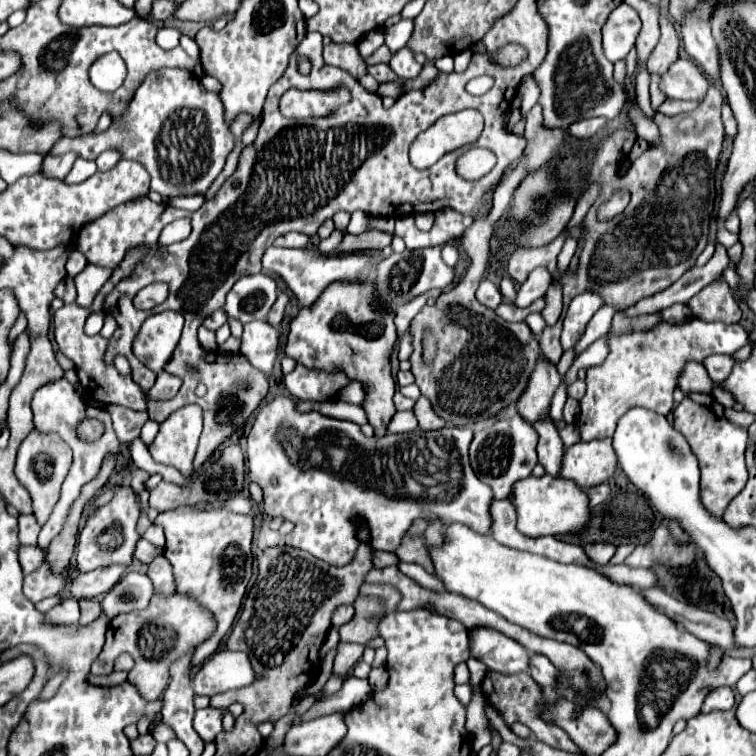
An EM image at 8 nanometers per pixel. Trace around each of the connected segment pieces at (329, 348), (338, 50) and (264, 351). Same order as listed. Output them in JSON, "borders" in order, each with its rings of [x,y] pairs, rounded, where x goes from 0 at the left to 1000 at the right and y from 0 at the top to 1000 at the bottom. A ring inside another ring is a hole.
{"borders":[[[[450,373],[434,378],[413,405],[399,407],[384,426],[376,466],[407,487],[450,487],[460,500],[481,505],[484,529],[479,537],[500,577],[500,571],[511,569],[524,545],[519,529],[524,508],[516,497],[516,468],[524,452],[524,431],[521,415],[497,415],[497,410],[487,405],[487,394],[492,394],[492,373],[481,373],[481,378],[450,378]]],[[[434,58],[434,61],[429,61],[429,82],[463,95],[468,103],[479,103],[481,98],[487,98],[487,87],[476,77],[471,61]]],[[[328,426],[320,442],[317,466],[347,492],[360,492],[368,471],[368,437],[354,426]]]]}

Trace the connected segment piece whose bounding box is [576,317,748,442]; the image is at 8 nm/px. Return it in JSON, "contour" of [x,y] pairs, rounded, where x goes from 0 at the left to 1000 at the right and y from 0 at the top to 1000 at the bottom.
{"contour":[[[925,421],[892,429],[868,431],[854,439],[825,442],[807,450],[804,474],[775,495],[775,521],[767,529],[767,553],[762,566],[772,585],[810,577],[817,556],[839,537],[865,542],[868,548],[886,548],[892,540],[892,516],[897,500],[910,479],[931,479],[942,468],[971,468],[989,452],[989,439],[979,429],[934,426]]]}

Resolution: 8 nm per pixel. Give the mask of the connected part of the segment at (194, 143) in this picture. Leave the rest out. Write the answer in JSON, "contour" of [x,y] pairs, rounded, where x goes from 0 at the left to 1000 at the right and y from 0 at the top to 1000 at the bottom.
{"contour":[[[222,90],[190,103],[169,146],[143,172],[82,183],[69,204],[98,201],[106,209],[127,212],[143,196],[156,196],[161,209],[188,214],[201,233],[201,251],[217,262],[230,262],[272,254],[294,228],[299,206],[310,196],[310,183],[304,169],[296,167],[288,124],[270,119],[257,95]]]}

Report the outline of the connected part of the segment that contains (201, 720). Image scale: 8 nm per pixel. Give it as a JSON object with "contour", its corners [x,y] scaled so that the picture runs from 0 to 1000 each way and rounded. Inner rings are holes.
{"contour":[[[286,937],[259,939],[257,966],[265,971],[270,981],[278,981],[294,968],[294,950],[296,950],[296,939],[286,939]]]}

